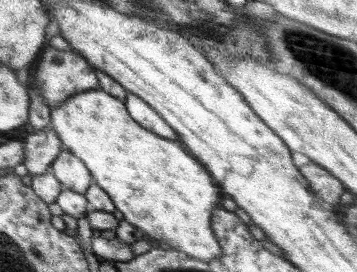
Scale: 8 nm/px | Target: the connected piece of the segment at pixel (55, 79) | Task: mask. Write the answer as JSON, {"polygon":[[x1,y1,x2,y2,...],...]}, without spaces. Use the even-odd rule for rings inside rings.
{"polygon":[[49,46,40,57,31,81,38,84,40,95,53,108,74,94,97,89,99,81,93,69,76,51]]}

